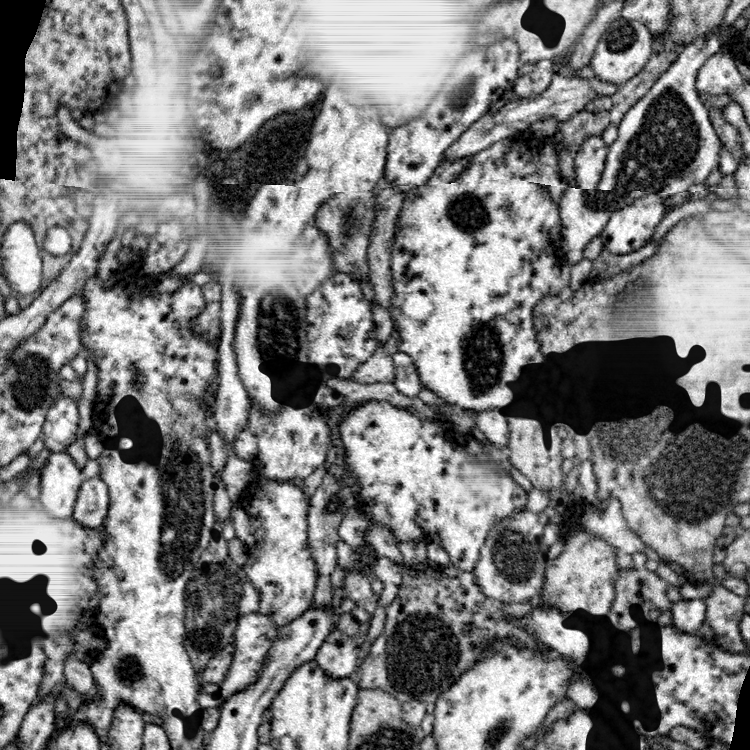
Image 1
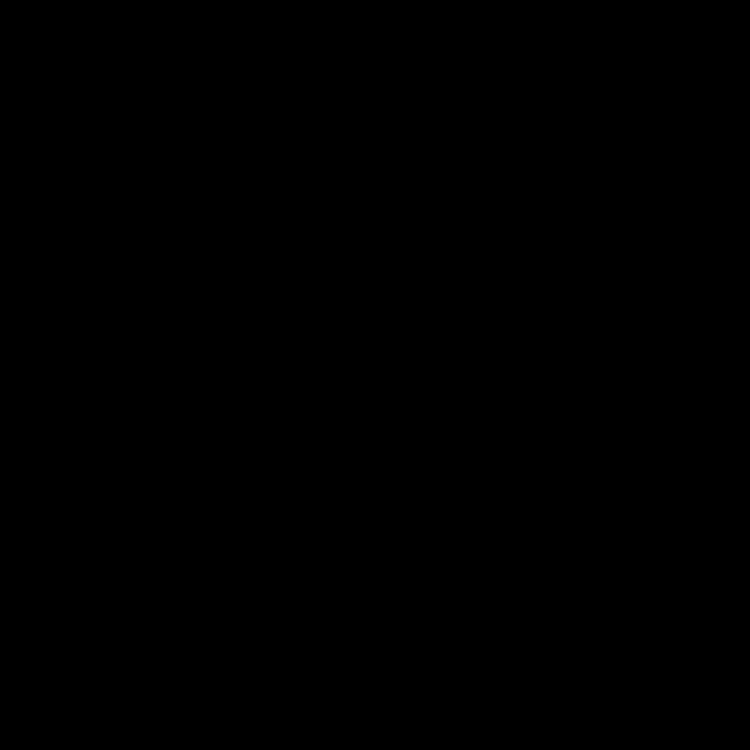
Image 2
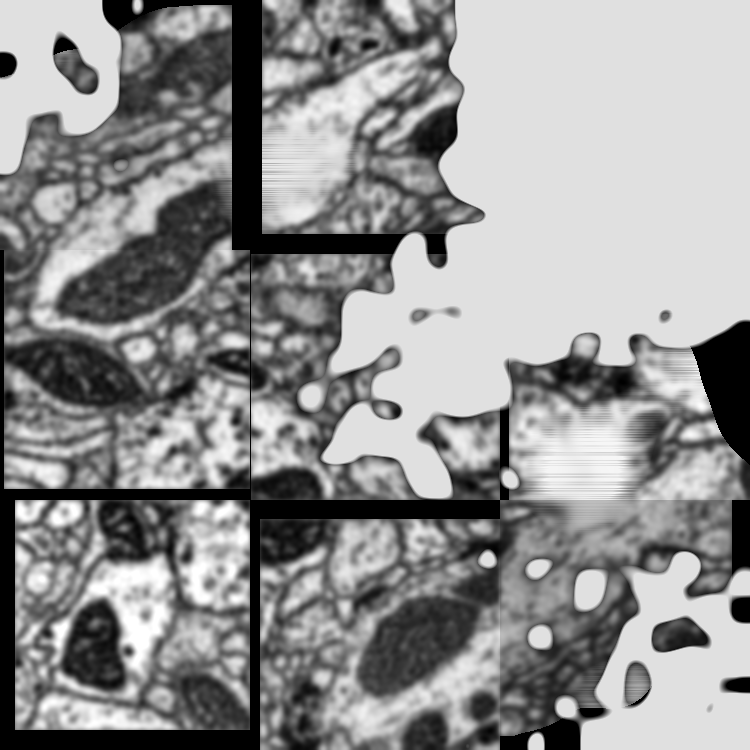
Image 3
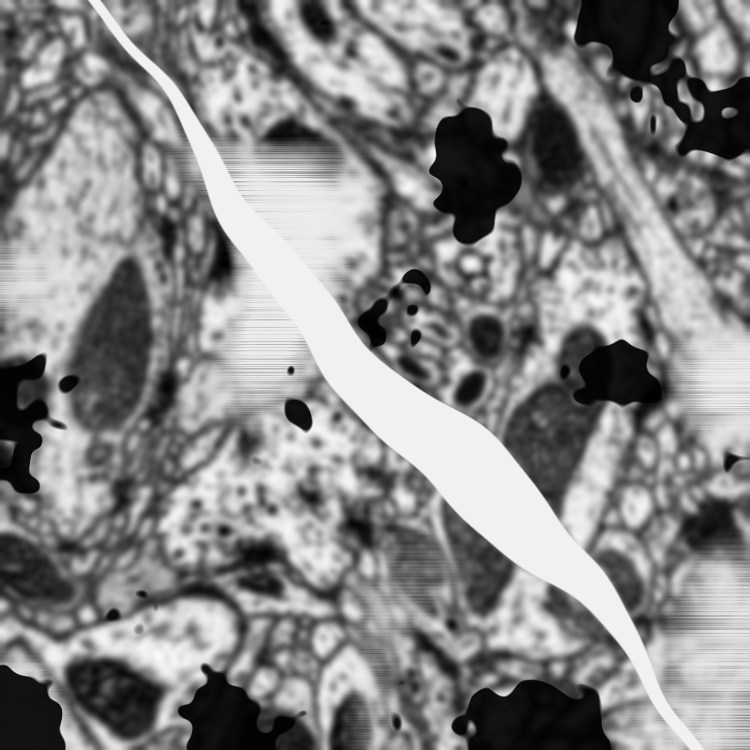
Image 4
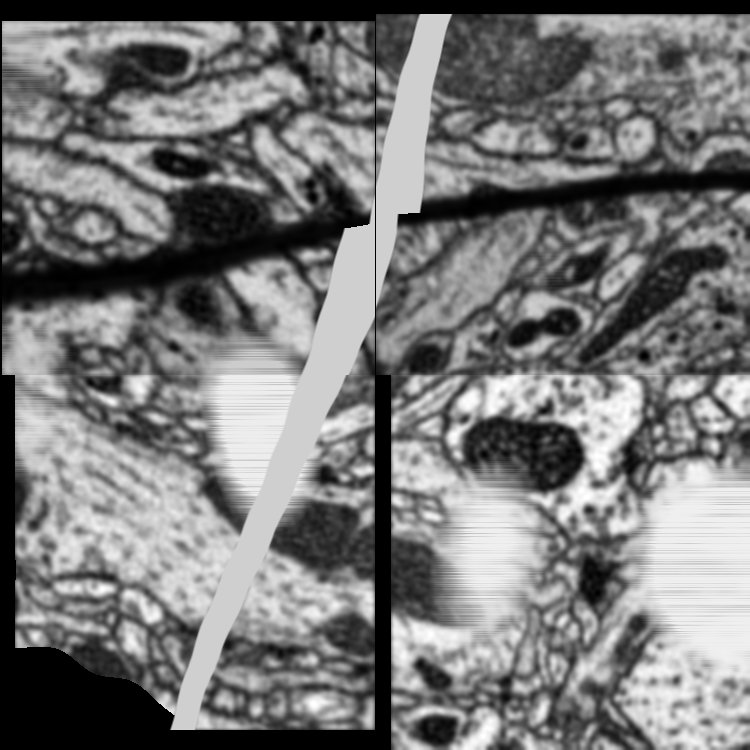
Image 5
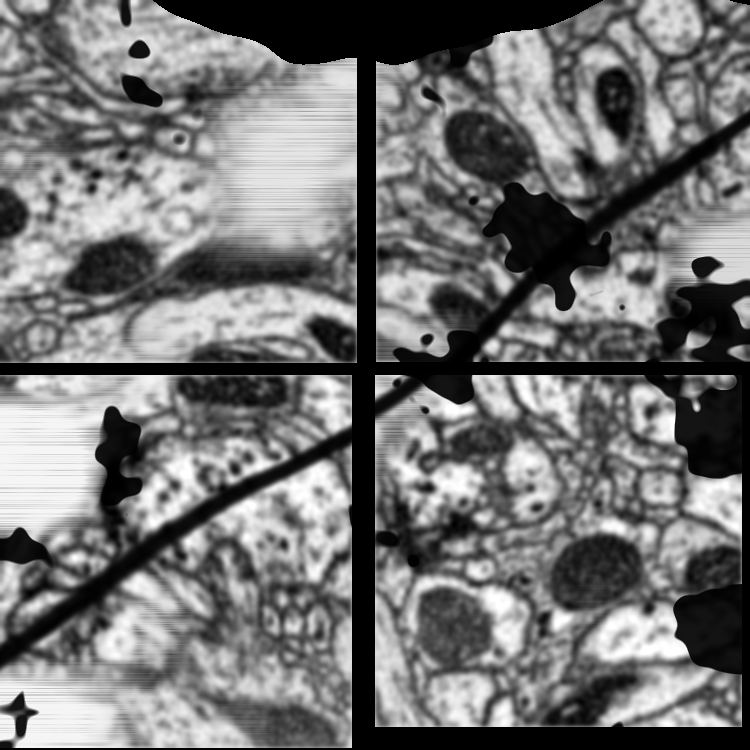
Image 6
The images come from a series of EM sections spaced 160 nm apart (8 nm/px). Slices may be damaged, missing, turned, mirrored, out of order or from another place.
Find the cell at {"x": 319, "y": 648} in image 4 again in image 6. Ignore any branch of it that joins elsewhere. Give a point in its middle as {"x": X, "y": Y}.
{"x": 657, "y": 487}

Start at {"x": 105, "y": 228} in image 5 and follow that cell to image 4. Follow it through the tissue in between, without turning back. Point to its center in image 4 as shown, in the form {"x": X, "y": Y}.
{"x": 493, "y": 20}

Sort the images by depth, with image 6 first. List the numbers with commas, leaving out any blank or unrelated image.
6, 1, 4, 3, 5

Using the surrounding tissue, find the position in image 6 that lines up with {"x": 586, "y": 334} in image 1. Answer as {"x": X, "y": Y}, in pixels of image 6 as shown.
{"x": 239, "y": 647}

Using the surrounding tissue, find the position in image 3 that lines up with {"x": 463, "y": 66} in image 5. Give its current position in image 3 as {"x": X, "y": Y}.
{"x": 185, "y": 84}

